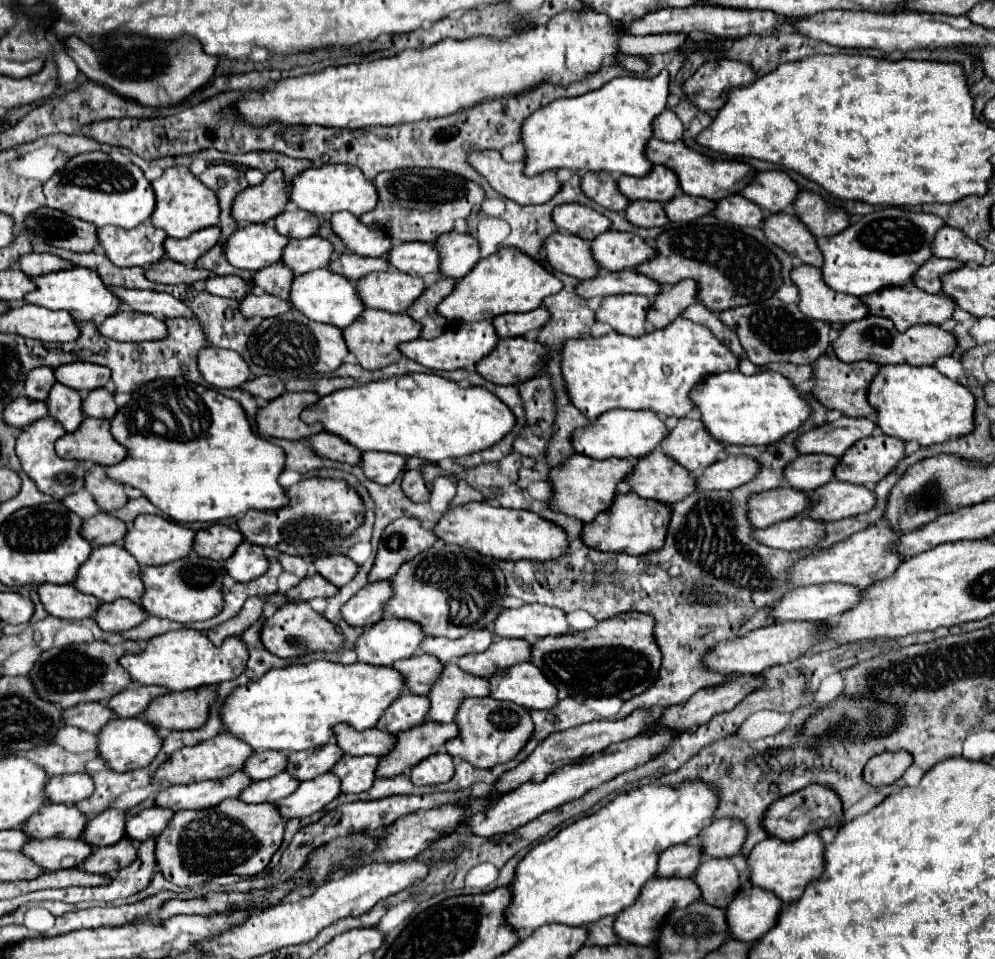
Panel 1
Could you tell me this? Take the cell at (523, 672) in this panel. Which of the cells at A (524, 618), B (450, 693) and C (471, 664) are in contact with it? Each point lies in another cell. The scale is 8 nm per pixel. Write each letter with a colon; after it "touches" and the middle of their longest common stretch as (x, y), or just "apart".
A: apart
B: touches (490, 686)
C: touches (508, 668)

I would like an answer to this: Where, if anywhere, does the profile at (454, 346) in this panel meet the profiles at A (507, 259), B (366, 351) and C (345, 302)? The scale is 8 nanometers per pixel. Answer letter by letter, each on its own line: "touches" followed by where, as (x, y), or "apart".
A: touches (474, 321)
B: touches (406, 342)
C: apart

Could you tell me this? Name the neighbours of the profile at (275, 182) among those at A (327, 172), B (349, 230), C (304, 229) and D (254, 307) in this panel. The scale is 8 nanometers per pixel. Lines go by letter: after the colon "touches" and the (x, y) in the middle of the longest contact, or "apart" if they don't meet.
A: touches (288, 192)
B: apart
C: touches (280, 212)
D: apart

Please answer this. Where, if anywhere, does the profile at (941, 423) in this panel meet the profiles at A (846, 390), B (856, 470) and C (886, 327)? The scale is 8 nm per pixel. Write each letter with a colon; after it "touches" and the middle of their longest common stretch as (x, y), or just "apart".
A: touches (868, 390)
B: touches (894, 436)
C: touches (908, 363)

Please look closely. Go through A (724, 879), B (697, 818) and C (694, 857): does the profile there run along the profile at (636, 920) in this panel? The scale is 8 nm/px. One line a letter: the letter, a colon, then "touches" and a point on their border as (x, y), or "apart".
A: touches (698, 887)
B: touches (637, 896)
C: touches (672, 878)

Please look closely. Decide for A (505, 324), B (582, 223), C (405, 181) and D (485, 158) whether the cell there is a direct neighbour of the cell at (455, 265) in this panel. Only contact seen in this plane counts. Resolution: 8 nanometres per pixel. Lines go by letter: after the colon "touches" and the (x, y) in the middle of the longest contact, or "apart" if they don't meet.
A: apart
B: apart
C: touches (443, 234)
D: apart

